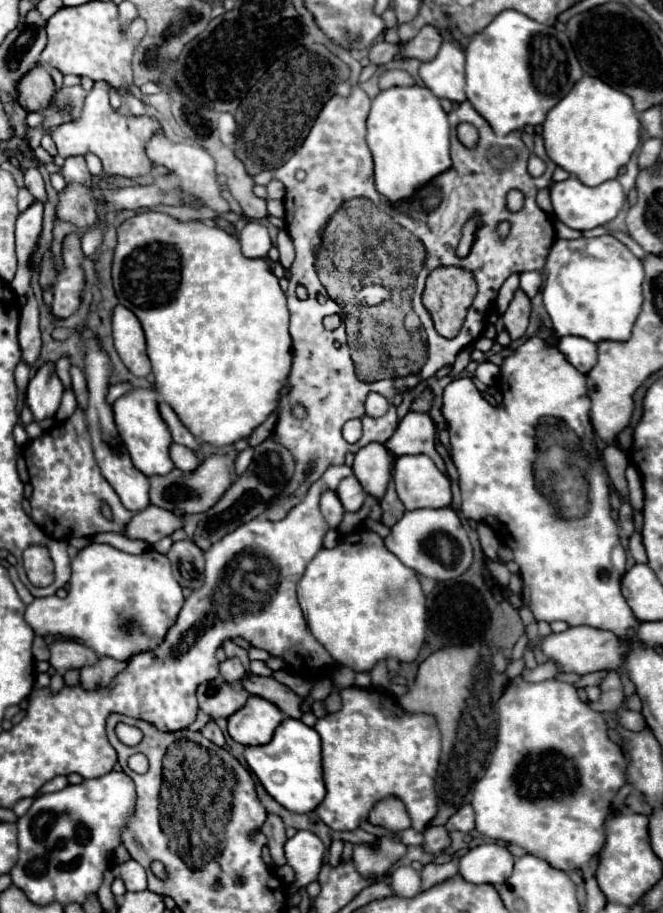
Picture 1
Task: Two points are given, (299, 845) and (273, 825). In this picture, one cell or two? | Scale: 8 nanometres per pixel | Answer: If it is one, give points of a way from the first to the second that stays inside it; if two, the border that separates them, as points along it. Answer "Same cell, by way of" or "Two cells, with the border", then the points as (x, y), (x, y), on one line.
Two cells, with the border (286, 864), (284, 846), (288, 840)

